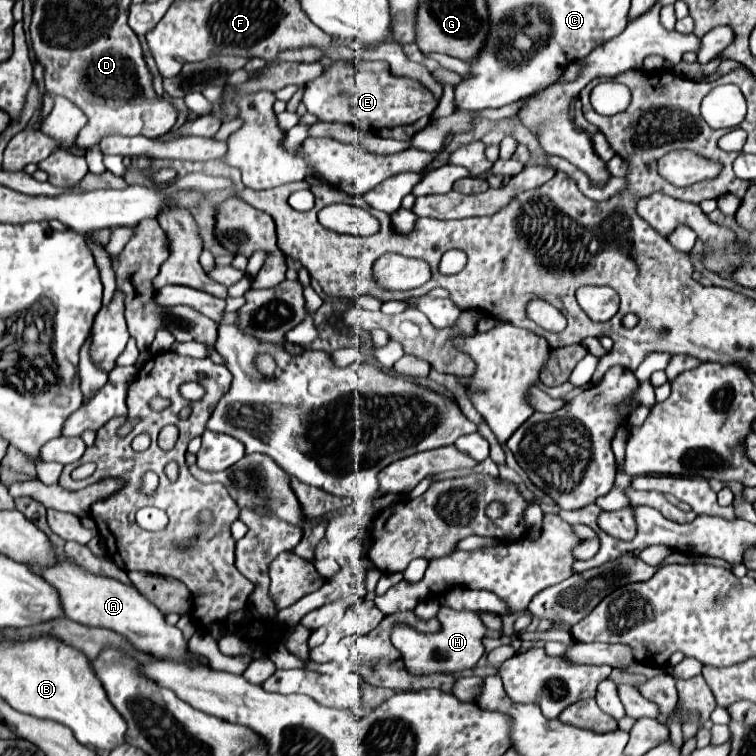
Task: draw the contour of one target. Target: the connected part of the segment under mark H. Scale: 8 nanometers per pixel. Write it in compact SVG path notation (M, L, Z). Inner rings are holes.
M439 607L437 619L441 623L441 629L435 633L421 633L407 623L395 623L395 629L391 631L391 643L401 651L405 667L413 675L439 673L439 671L459 673L459 671L471 669L485 653L483 637L485 635L491 635L491 637L501 635L497 631L489 631L475 611L467 611L467 609L457 611L451 607Z

